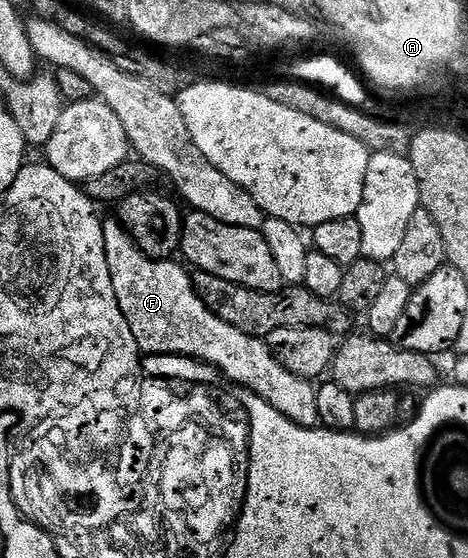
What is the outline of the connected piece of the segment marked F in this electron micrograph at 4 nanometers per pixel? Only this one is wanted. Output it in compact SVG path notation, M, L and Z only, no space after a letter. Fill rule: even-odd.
M116 219L104 222L103 243L107 251L107 267L111 271L111 283L115 287L115 299L119 299L119 307L127 319L127 327L131 327L131 335L135 335L135 343L142 354L174 353L184 357L197 357L200 361L215 366L224 376L226 373L230 382L244 385L252 393L258 393L262 399L271 403L278 414L287 415L295 424L308 429L316 429L321 425L318 386L310 378L295 375L287 367L283 367L276 352L262 338L239 331L239 327L231 323L223 323L223 319L210 311L195 291L190 270L184 264L176 265L176 260L173 259L151 259L131 240L127 230Z

